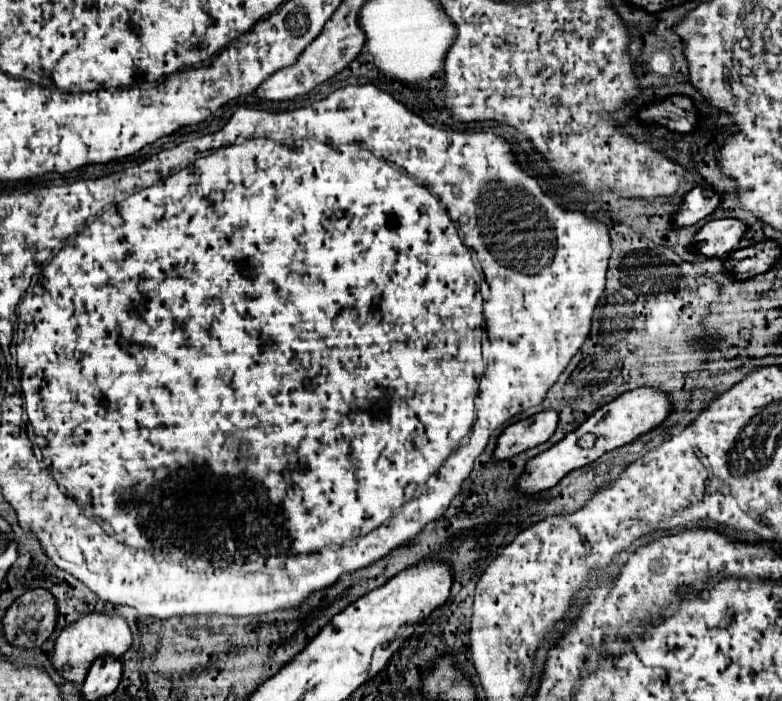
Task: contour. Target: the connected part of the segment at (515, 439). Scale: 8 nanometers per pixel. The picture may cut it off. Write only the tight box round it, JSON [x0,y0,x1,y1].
[494,410,558,460]

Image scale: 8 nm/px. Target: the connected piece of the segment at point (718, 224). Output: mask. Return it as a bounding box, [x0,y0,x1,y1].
[696,218,746,256]

